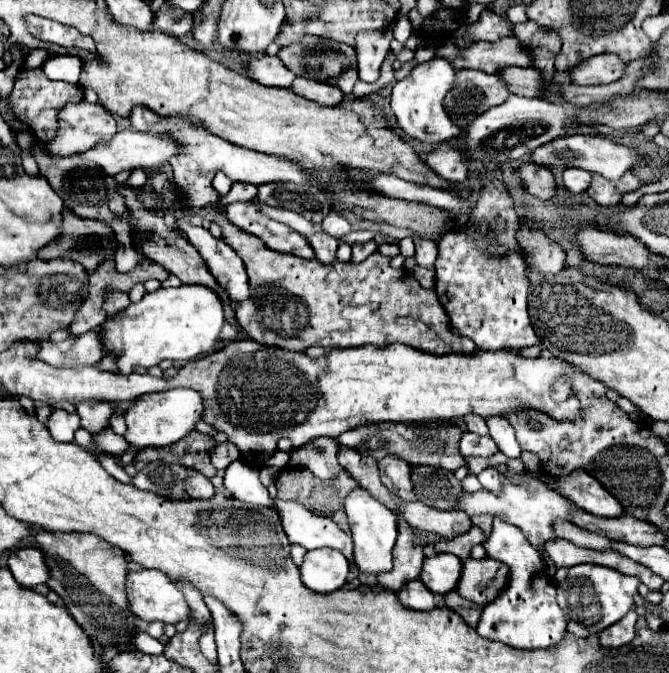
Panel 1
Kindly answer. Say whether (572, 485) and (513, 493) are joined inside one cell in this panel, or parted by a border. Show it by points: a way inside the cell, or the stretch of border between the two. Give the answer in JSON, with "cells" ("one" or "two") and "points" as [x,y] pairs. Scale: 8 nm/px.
{"cells":"two","points":[[537,476],[540,481],[555,489],[565,498],[568,498],[568,501],[572,504]]}

